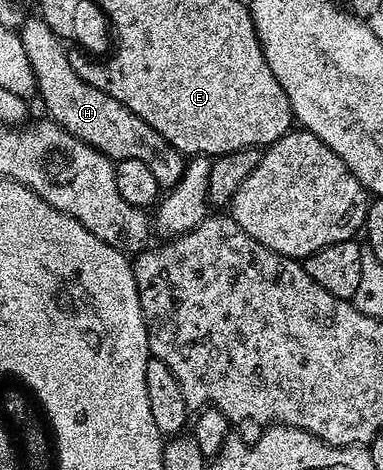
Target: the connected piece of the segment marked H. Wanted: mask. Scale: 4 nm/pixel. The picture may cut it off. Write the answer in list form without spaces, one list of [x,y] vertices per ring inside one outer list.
[[[33,17],[25,19],[20,27],[20,33],[24,52],[28,52],[28,60],[32,64],[32,72],[36,76],[38,85],[36,94],[37,97],[42,97],[42,102],[46,105],[47,112],[50,113],[47,115],[53,121],[59,122],[68,132],[72,132],[72,136],[84,140],[89,146],[96,148],[114,162],[144,160],[144,164],[148,164],[148,168],[152,168],[152,176],[156,176],[159,187],[171,188],[177,184],[187,163],[184,155],[176,148],[172,148],[168,144],[168,140],[164,140],[164,136],[160,136],[160,132],[156,132],[156,128],[152,128],[152,124],[144,124],[144,120],[140,120],[140,116],[136,116],[136,112],[128,112],[128,108],[124,108],[124,104],[120,104],[120,100],[112,100],[112,96],[100,92],[100,88],[92,88],[88,84],[84,84],[84,80],[80,80],[80,76],[76,76],[68,54],[62,51],[64,49],[62,39],[54,35],[52,28],[48,28],[48,24],[43,22],[41,17]]]

